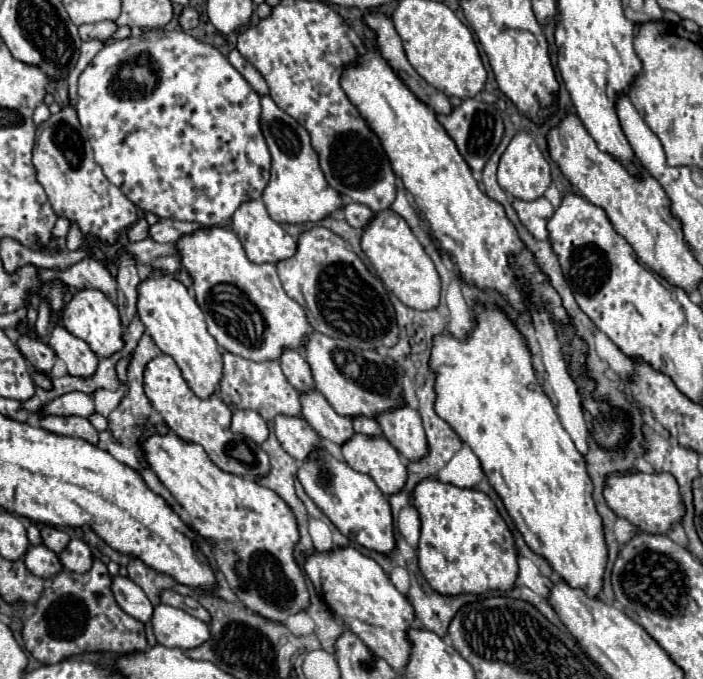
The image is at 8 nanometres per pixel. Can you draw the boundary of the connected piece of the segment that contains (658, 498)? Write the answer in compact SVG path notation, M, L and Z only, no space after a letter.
M613 474L607 478L603 496L617 516L629 520L647 534L667 534L683 520L683 498L679 496L679 484L675 484L675 478L667 474Z

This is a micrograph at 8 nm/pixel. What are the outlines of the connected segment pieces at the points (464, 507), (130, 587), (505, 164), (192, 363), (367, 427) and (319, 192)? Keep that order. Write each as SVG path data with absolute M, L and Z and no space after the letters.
M427 478L417 484L413 502L421 516L419 568L435 592L461 596L515 588L519 576L515 538L487 494Z
M115 576L113 578L113 594L115 600L119 602L119 606L133 618L137 618L139 622L147 624L151 622L153 616L153 604L149 602L149 598L145 596L145 592L133 584L129 578L123 576Z
M519 132L507 146L499 162L497 180L507 194L519 200L537 200L549 188L549 164L527 132Z
M153 272L139 284L137 314L155 344L161 348L163 354L169 354L177 362L189 388L201 400L219 392L219 380L223 378L223 354L215 338L209 334L203 320L203 312L189 288L185 288L171 276Z
M359 416L353 420L353 428L357 434L365 434L365 436L383 436L377 420L373 418L365 418L365 416Z
M269 96L261 98L261 106L261 128L271 150L271 180L263 192L263 202L267 206L269 216L279 224L307 224L323 220L325 216L331 216L333 212L341 210L345 202L339 192L335 192L327 184L319 168L319 156L311 148L307 130L291 116L287 116L287 112L275 106Z

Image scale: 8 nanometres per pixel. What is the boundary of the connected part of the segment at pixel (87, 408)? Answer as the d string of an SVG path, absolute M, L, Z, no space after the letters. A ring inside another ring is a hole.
M83 392L63 394L43 408L43 414L55 414L55 416L85 416L85 418L89 418L95 412L97 410L93 404L93 396L83 394Z

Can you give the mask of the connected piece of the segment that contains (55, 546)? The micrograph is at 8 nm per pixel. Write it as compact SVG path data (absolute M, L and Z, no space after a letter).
M39 526L41 528L41 538L43 538L43 544L53 550L55 554L59 554L67 544L69 544L69 534L59 530L59 528L53 528L53 526Z

